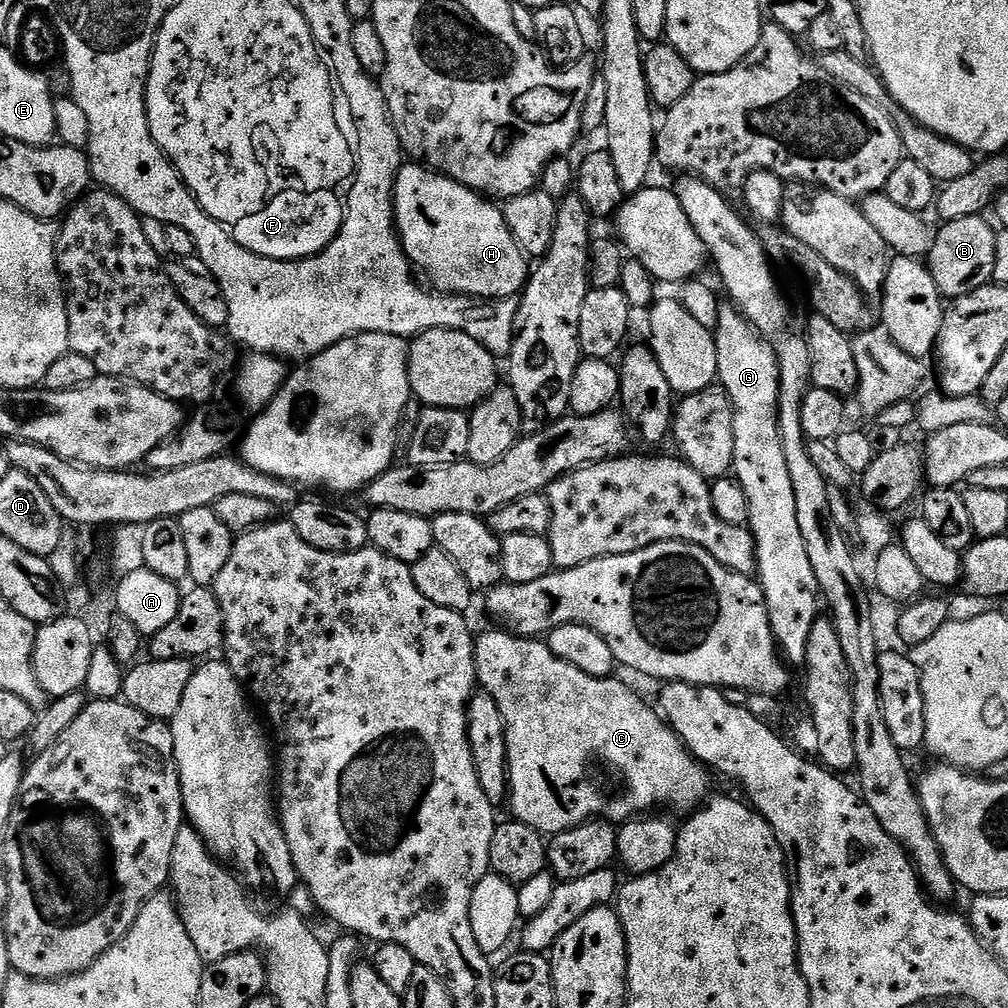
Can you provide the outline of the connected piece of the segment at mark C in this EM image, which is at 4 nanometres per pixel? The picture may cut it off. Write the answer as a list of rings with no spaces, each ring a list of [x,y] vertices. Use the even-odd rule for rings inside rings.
[[[511,631],[488,632],[476,640],[476,678],[479,687],[498,702],[498,710],[502,710],[502,718],[506,726],[506,754],[508,755],[508,798],[512,804],[511,815],[521,824],[538,830],[545,837],[551,838],[559,832],[565,832],[579,824],[589,823],[593,818],[604,822],[627,822],[633,818],[643,817],[651,808],[673,808],[676,812],[691,813],[705,803],[708,792],[708,776],[710,772],[701,764],[681,742],[674,731],[655,707],[652,708],[632,688],[627,688],[617,678],[594,678],[590,674],[582,674],[578,666],[570,666],[570,662],[562,662],[548,649],[547,643],[536,638],[517,638]]]

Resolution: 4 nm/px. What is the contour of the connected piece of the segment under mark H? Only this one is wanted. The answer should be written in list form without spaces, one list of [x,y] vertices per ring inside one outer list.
[[[408,162],[401,167],[392,195],[392,207],[396,210],[396,230],[409,261],[424,271],[423,279],[435,291],[457,296],[483,296],[486,300],[501,300],[523,293],[530,275],[529,261],[514,242],[503,211],[492,204],[495,203],[481,193],[423,164]]]

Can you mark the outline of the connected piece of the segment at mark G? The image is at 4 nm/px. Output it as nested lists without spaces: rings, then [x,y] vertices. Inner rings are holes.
[[[735,306],[721,309],[714,335],[718,383],[726,390],[734,414],[732,472],[750,506],[747,527],[756,543],[755,575],[764,592],[776,647],[789,665],[800,666],[806,658],[810,632],[818,619],[819,612],[816,611],[822,608],[822,597],[806,554],[806,542],[802,542],[802,530],[798,530],[794,486],[790,486],[790,470],[786,470],[786,454],[782,454],[782,438],[778,430],[778,358]]]

